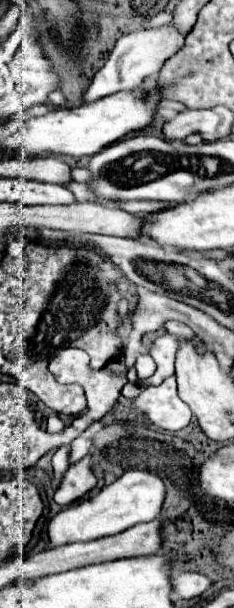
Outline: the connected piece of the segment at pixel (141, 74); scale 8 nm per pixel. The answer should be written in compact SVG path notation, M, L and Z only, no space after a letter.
M174 24L136 30L136 32L122 36L116 42L116 48L114 48L112 56L108 58L108 62L104 64L104 68L100 68L96 72L90 88L86 90L86 94L84 94L86 102L94 102L98 98L110 96L120 90L132 90L132 88L140 86L144 82L144 78L156 76L162 70L162 64L166 64L166 60L170 60L170 56L174 56L182 50L184 40L186 40L186 34L182 34Z

